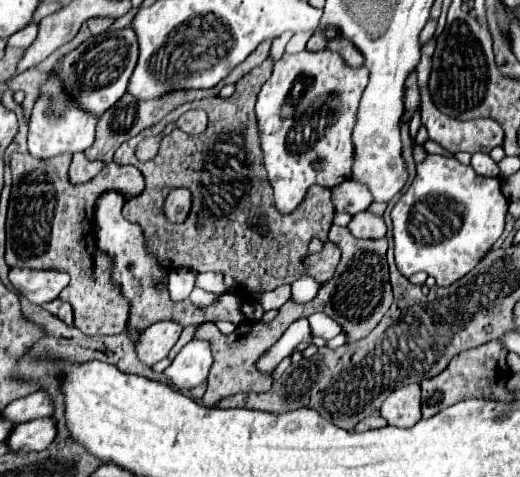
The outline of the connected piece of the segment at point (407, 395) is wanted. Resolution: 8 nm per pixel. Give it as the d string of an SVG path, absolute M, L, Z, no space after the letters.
M417 382L401 386L389 394L381 406L381 416L399 428L409 428L421 420L421 388Z

